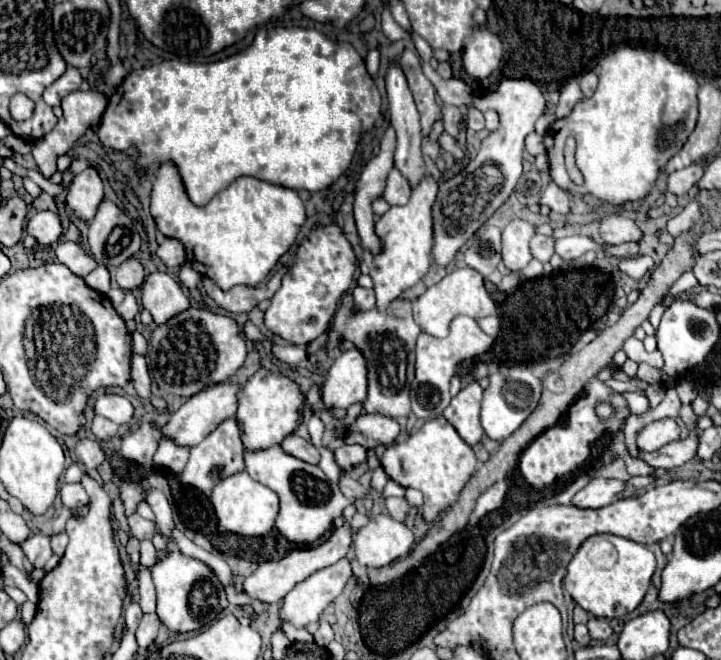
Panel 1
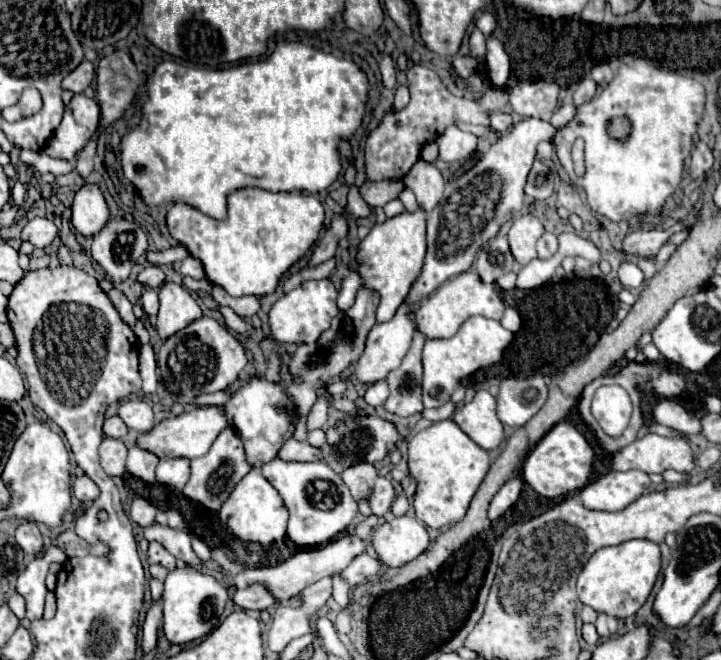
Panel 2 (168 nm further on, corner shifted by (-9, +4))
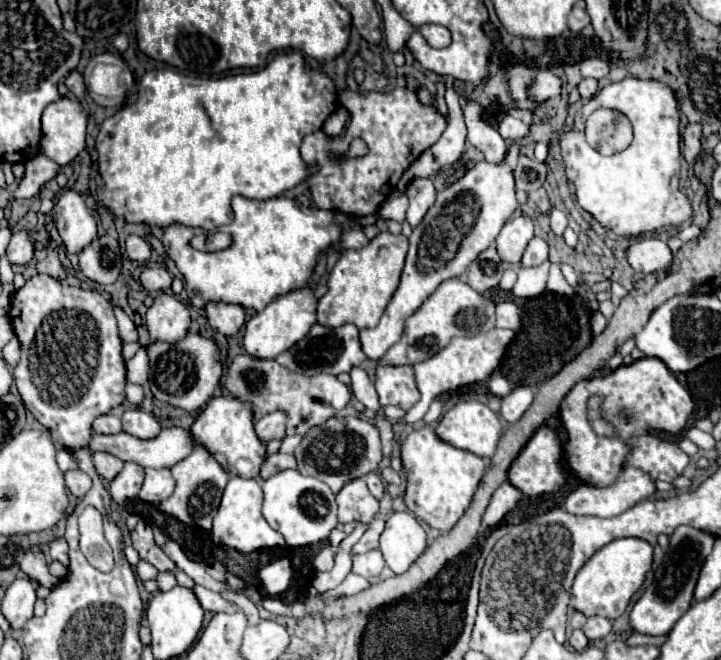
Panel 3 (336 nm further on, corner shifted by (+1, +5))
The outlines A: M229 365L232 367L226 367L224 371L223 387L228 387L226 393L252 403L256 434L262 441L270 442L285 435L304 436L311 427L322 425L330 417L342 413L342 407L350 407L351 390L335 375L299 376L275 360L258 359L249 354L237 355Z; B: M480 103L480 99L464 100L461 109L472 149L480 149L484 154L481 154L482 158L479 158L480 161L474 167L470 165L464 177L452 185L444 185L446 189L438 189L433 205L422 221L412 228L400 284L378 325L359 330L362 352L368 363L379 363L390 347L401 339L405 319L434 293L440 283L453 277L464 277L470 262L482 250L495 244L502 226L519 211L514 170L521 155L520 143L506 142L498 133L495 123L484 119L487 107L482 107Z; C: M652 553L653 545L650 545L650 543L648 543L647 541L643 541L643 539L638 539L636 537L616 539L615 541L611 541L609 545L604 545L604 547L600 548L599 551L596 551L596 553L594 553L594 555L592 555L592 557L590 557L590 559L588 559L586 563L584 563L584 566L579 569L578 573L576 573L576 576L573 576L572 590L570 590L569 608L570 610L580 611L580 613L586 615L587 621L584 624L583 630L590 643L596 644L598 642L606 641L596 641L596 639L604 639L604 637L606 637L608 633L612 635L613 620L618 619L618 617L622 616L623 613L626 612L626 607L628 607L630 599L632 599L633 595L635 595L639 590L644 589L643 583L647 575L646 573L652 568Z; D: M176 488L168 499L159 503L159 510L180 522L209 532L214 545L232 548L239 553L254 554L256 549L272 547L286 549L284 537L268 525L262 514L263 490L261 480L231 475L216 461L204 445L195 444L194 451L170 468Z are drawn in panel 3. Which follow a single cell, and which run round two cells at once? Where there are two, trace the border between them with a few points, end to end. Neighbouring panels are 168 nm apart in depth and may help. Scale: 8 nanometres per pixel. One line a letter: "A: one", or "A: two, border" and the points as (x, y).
A: two, border (255, 420), (260, 415), (273, 410), (283, 410), (287, 414), (285, 434)
B: two, border (508, 143), (505, 155), (501, 161), (488, 161), (484, 157), (482, 158)
C: two, border (587, 618), (590, 615), (598, 615), (612, 620)
D: two, border (231, 475), (223, 489), (220, 502), (212, 519), (210, 532)

